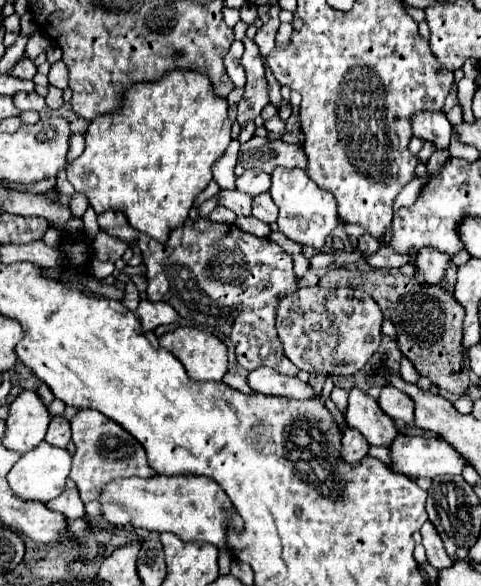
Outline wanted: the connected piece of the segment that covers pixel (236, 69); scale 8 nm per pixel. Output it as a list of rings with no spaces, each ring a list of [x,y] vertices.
[[[234,40],[230,52],[224,56],[226,74],[228,74],[228,78],[234,82],[234,86],[238,86],[238,88],[244,88],[244,84],[246,84],[246,74],[244,74],[244,68],[242,68],[242,64],[240,64],[242,52],[244,52],[242,42]]]

